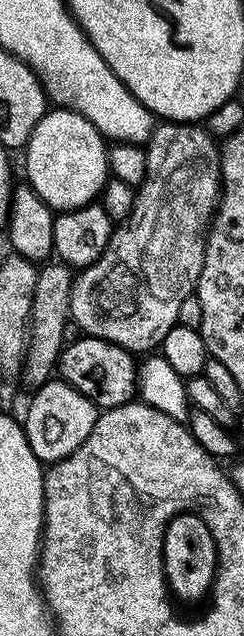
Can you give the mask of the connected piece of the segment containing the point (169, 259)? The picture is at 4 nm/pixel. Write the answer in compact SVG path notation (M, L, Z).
M163 121L156 124L155 130L151 132L151 140L146 142L147 150L147 174L145 179L138 185L135 191L135 202L133 211L123 221L118 222L112 228L111 238L105 247L105 251L93 262L88 269L80 269L75 273L75 282L71 292L71 321L78 327L80 334L97 339L105 339L114 345L120 345L128 349L133 355L150 354L158 350L163 344L165 335L173 326L179 324L177 311L181 307L181 299L192 296L193 290L199 284L201 267L203 266L203 247L205 234L219 208L219 195L221 192L221 167L219 166L220 142L214 141L209 134L203 130L204 126L199 123L184 123L182 121Z

